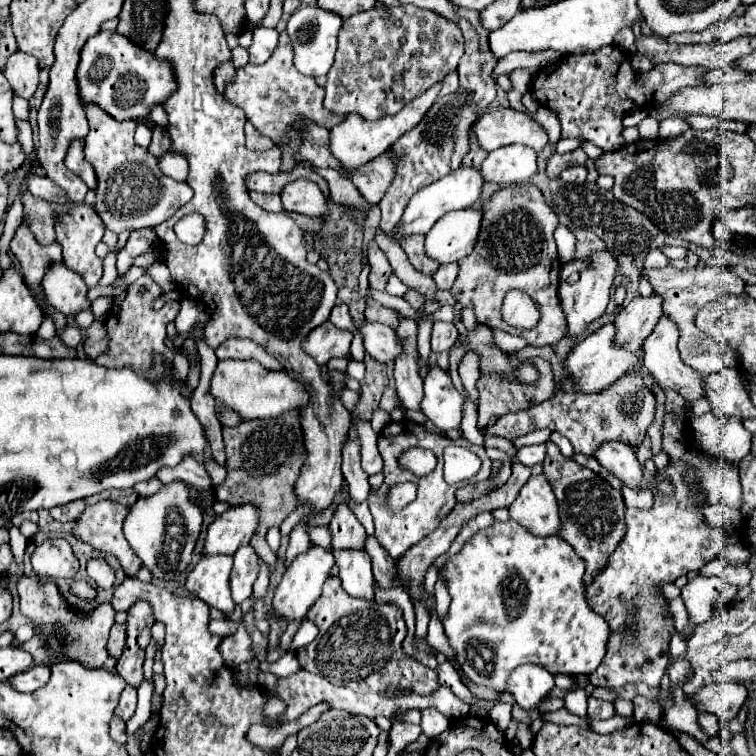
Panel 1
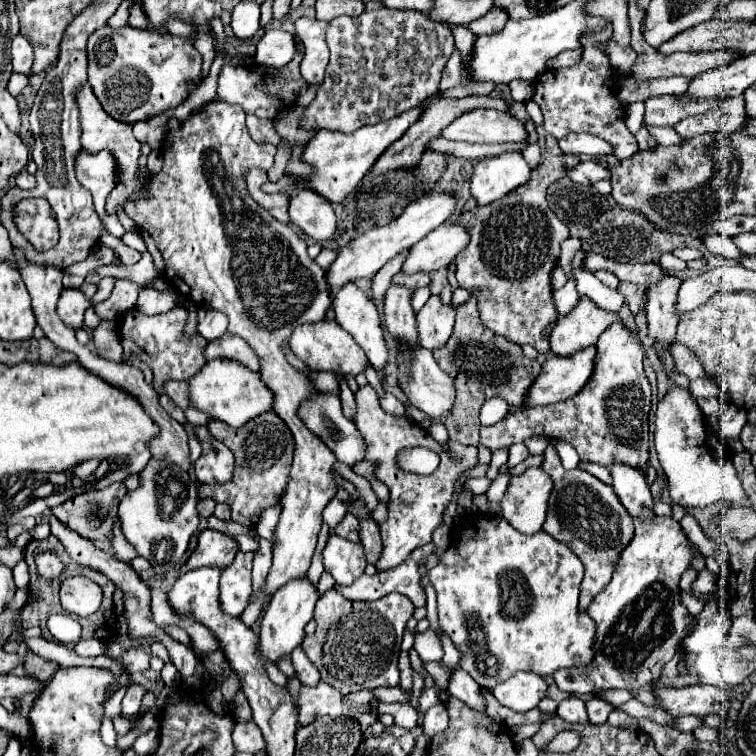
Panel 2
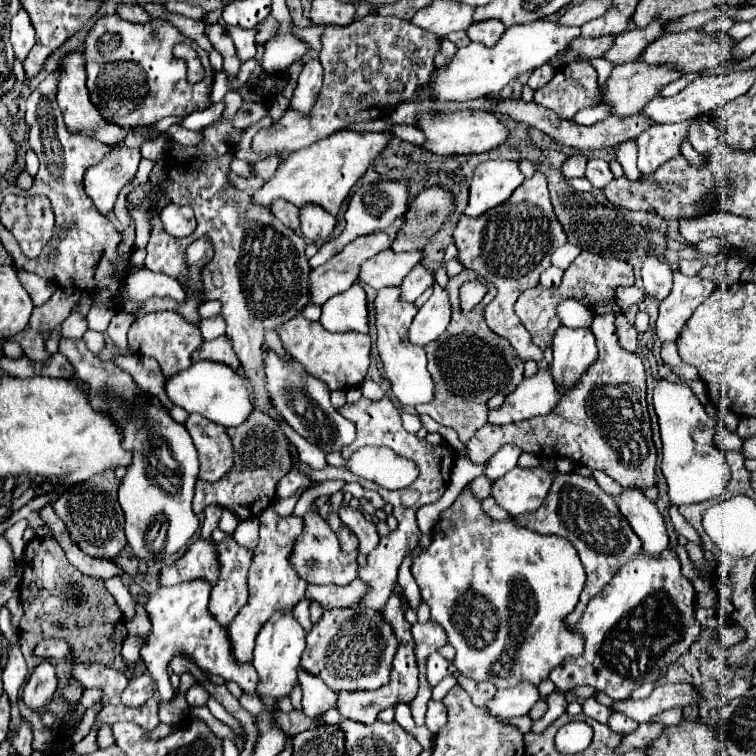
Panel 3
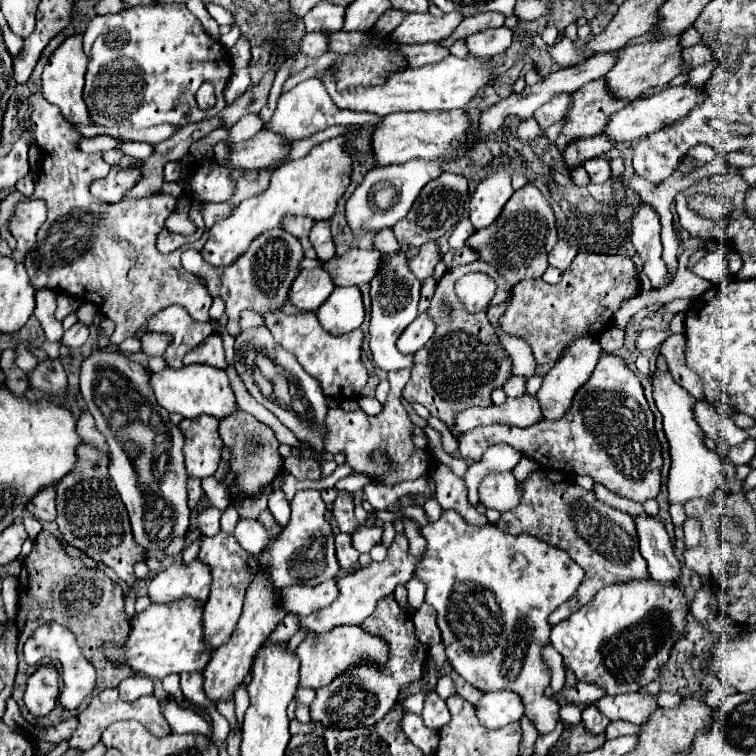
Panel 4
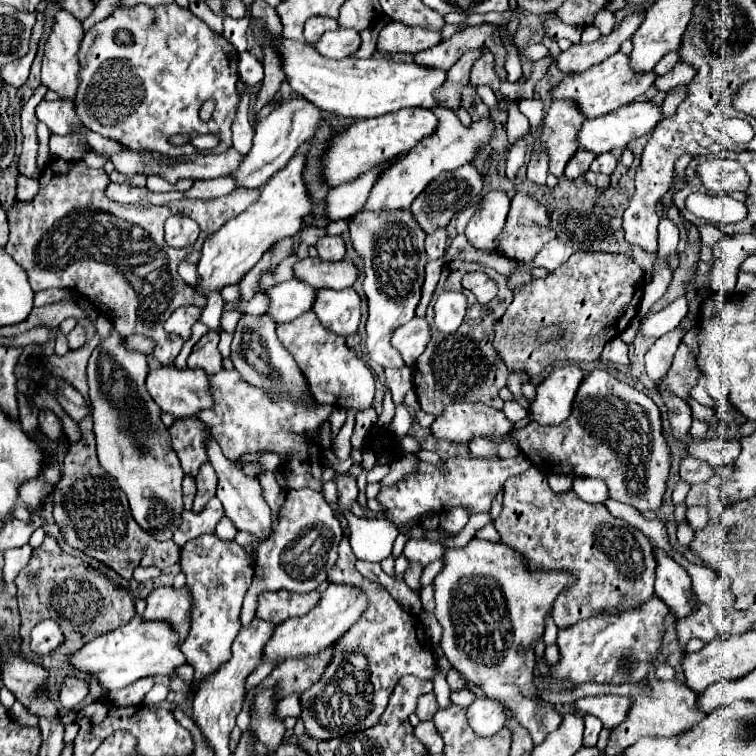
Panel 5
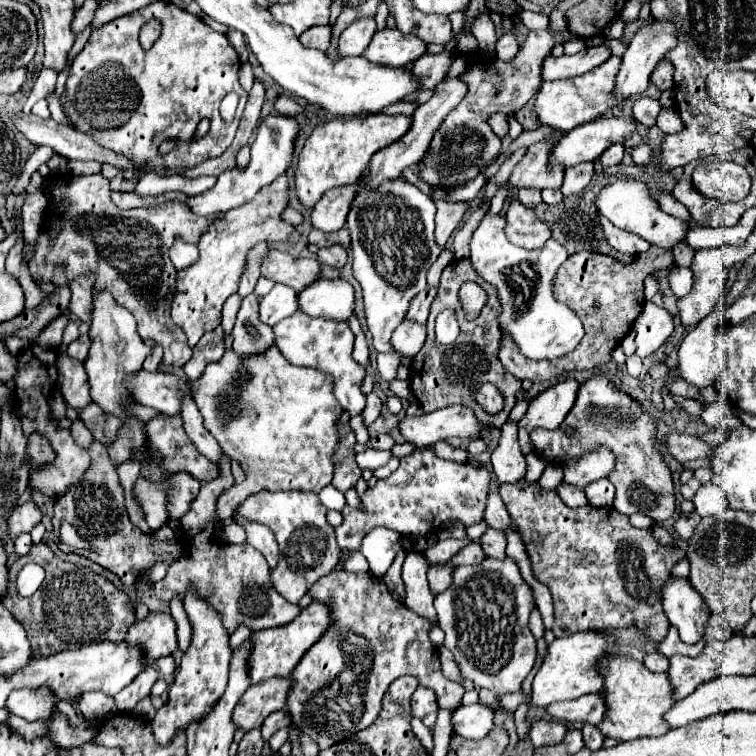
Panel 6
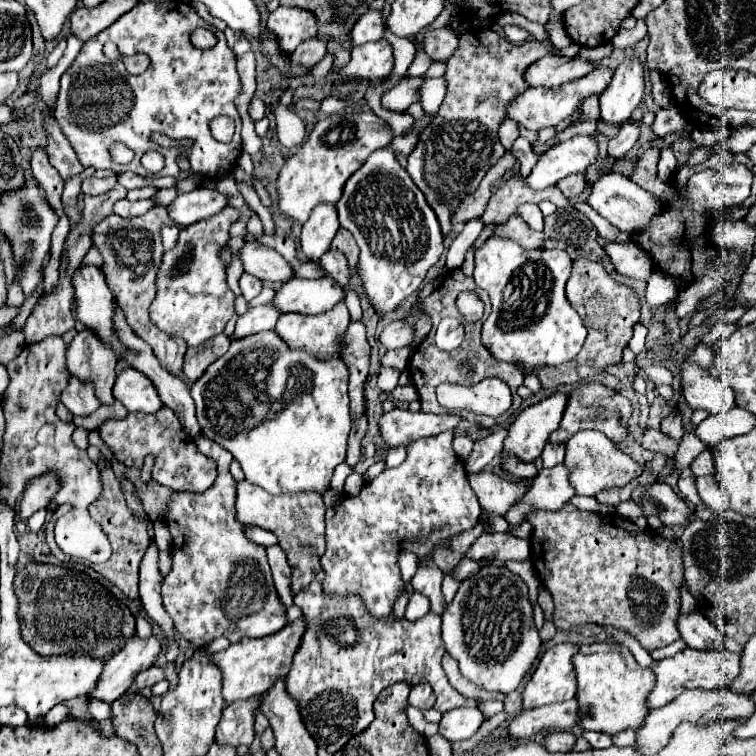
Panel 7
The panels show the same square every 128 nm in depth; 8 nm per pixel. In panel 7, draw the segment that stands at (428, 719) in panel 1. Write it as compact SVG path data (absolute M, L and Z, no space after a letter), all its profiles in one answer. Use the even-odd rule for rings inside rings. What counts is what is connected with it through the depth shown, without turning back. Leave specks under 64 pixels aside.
M430 684L412 686L412 692L410 692L410 706L418 708L418 710L430 710L430 708L434 706L434 692L432 692Z

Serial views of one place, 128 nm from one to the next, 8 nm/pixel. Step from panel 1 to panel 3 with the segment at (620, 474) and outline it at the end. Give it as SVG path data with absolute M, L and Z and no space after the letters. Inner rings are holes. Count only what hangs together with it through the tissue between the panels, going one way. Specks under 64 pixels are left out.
M628 486L618 496L618 508L630 522L632 530L640 536L642 548L656 556L668 546L668 534L664 528L664 520L654 502L650 502L640 488Z

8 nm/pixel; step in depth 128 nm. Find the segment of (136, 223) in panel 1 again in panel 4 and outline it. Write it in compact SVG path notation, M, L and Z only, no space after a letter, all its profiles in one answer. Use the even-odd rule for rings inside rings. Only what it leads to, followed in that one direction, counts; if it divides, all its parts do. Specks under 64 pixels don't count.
M82 34L70 36L60 44L60 48L50 56L44 72L42 72L42 94L50 104L56 104L62 112L62 116L76 126L94 126L88 108L82 98L84 90L84 74L86 74L86 64L88 56L82 50Z

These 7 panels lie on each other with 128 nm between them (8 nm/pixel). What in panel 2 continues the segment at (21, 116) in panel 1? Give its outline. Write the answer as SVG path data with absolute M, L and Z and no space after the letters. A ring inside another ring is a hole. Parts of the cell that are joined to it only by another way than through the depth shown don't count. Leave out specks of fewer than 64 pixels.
M12 74L10 80L8 80L8 92L12 96L20 96L26 86L28 86L28 78L22 76L22 74Z

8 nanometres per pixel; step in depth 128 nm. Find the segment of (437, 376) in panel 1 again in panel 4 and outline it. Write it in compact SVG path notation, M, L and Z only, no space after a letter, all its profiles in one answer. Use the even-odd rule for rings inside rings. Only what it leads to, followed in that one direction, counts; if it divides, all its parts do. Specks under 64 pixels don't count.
M388 254L388 260L384 264L384 272L376 276L370 284L370 296L372 296L372 318L370 318L370 350L374 362L382 370L412 370L414 368L414 354L402 354L396 346L400 334L406 330L406 326L418 316L418 298L420 298L420 284L416 284L412 272L408 272L408 256Z

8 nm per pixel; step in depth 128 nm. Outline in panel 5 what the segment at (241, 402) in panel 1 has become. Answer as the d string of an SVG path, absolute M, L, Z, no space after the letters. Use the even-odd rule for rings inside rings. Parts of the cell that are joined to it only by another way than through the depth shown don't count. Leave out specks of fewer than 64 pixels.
M162 366L150 370L146 388L162 412L170 412L176 418L198 416L198 412L214 406L208 404L210 384L208 374L202 368L176 370L174 366Z

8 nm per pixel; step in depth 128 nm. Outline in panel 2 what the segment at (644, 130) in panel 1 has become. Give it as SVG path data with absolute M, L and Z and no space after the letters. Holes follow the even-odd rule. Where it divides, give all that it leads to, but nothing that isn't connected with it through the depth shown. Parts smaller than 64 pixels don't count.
M648 126L648 132L652 132L654 140L656 140L660 146L672 146L672 144L682 144L682 142L684 142L684 138L680 138L674 128Z

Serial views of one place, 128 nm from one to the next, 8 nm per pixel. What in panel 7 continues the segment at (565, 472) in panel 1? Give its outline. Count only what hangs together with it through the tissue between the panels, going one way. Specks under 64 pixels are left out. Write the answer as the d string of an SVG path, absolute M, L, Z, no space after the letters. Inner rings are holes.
M570 502L560 510L532 510L526 514L532 524L530 562L554 598L554 626L558 630L580 628L584 624L614 626L632 634L646 650L656 650L680 638L676 632L676 612L680 610L678 586L684 576L682 548L668 542L656 530L642 530L632 520L618 514L596 514L574 508Z

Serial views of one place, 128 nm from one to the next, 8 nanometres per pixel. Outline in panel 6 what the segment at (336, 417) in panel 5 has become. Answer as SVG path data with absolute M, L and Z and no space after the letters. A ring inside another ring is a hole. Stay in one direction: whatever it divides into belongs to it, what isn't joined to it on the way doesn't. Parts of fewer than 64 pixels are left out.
M342 412L340 420L338 420L338 448L332 456L332 462L334 462L332 486L338 488L340 492L348 492L362 478L362 472L354 460L352 448L354 448L356 440L354 440L354 432L348 426L348 420L350 420L348 412Z

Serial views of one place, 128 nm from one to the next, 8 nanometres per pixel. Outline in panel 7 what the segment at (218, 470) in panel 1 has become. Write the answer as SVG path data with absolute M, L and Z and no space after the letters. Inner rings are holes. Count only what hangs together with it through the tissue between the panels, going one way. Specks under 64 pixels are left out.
M162 408L156 414L134 412L124 420L104 420L100 424L100 436L110 446L116 460L120 460L124 466L142 468L144 458L154 456L156 464L152 478L164 486L180 488L180 492L204 492L216 480L216 462L196 448L194 440L180 428L180 422L170 408Z

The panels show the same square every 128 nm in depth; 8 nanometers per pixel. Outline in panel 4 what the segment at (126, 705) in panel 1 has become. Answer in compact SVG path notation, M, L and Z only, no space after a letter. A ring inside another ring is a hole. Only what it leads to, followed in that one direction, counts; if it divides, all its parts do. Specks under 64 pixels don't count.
M130 676L120 682L118 692L124 702L134 702L146 694L152 694L152 680L148 676Z

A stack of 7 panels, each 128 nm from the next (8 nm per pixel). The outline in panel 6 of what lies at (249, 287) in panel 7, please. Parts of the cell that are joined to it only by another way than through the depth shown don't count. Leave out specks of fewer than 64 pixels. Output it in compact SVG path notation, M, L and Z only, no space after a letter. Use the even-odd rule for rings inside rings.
M248 294L242 300L238 318L232 330L232 350L240 356L256 356L268 352L274 346L272 326L260 322L258 318L258 298Z

